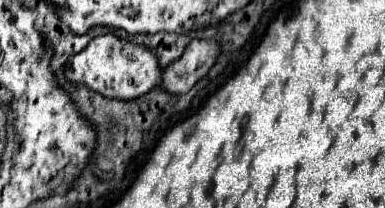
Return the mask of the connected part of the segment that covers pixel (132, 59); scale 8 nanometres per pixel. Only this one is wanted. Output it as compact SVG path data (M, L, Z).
M103 34L93 38L79 54L69 56L65 76L71 82L87 84L91 90L105 98L135 100L161 82L161 68L157 64L157 54L153 54L149 46L121 40L115 34Z

